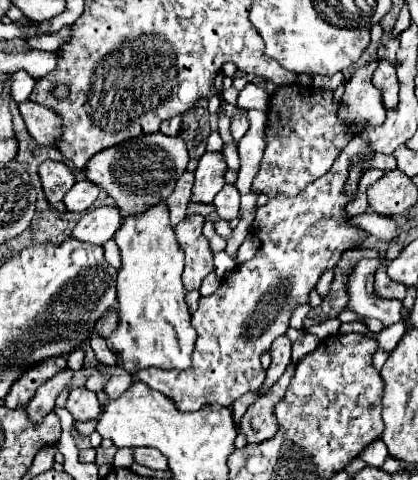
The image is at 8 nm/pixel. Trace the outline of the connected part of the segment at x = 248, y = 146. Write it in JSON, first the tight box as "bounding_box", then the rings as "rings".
{"bounding_box":[220,100,268,194],"rings":[[[224,100],[220,104],[220,112],[226,114],[228,118],[234,118],[236,114],[244,114],[250,122],[250,128],[244,134],[244,138],[240,140],[240,148],[238,148],[242,166],[240,166],[238,180],[236,180],[236,186],[238,186],[240,194],[248,194],[250,188],[252,188],[252,180],[260,170],[260,160],[262,160],[262,154],[264,154],[264,148],[266,148],[264,130],[266,130],[268,116],[262,110],[244,110],[244,108],[232,106]]]}

